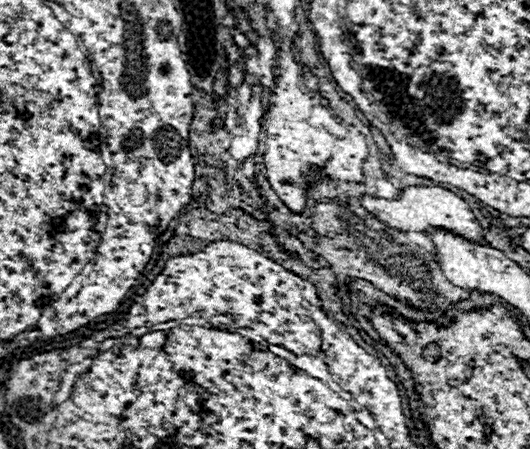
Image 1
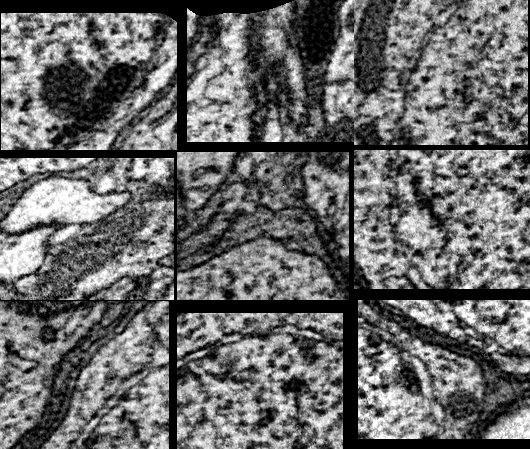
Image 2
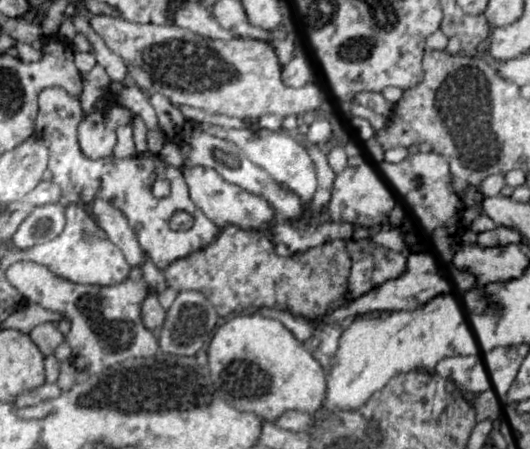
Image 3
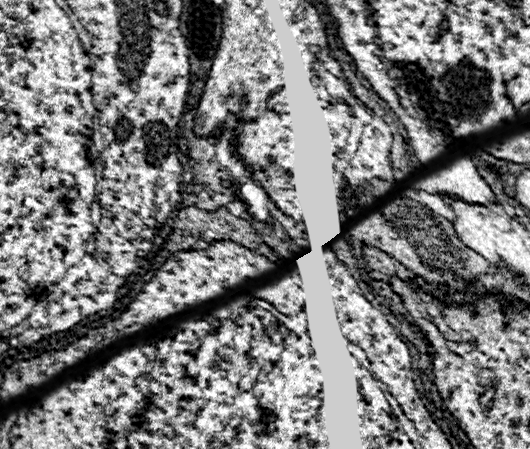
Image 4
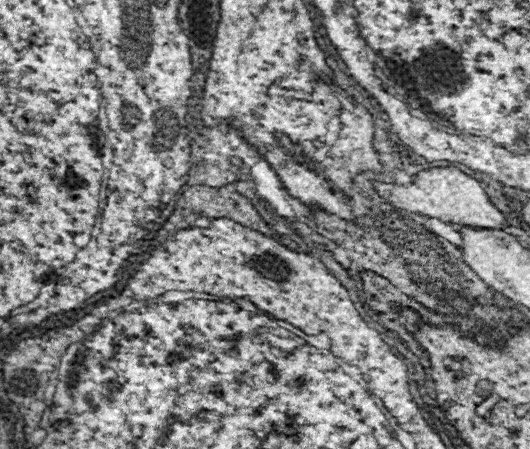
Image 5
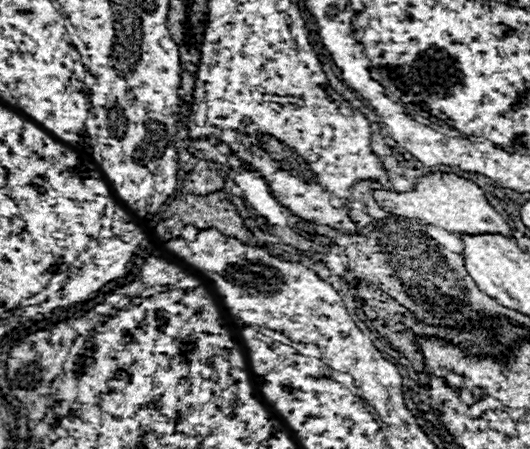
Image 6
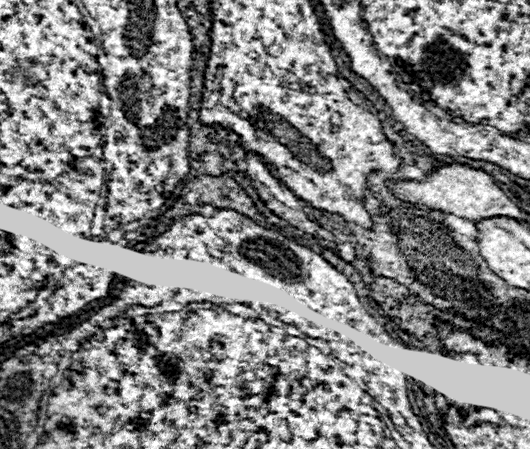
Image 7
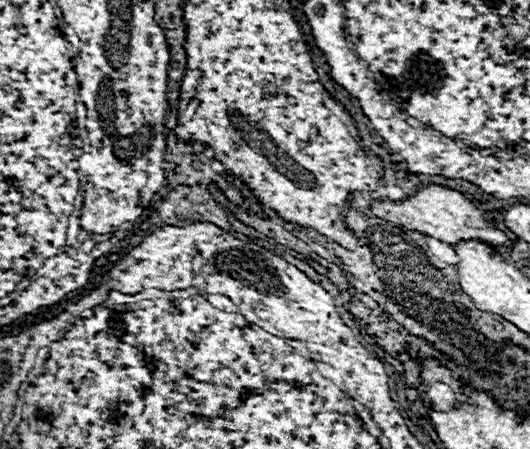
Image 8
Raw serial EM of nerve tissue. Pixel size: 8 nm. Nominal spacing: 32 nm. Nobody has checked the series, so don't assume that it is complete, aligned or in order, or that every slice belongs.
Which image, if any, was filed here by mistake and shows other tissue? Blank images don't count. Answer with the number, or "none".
3

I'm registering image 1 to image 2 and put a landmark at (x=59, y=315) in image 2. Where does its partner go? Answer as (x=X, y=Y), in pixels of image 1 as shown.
(x=422, y=332)

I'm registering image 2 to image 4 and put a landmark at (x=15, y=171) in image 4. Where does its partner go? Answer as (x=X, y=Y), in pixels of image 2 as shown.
(x=478, y=180)

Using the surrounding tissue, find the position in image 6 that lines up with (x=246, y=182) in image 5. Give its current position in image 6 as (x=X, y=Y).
(x=236, y=190)

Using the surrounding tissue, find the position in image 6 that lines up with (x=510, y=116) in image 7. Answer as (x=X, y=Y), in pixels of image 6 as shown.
(x=504, y=126)

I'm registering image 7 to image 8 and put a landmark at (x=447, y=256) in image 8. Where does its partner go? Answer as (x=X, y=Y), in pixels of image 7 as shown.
(x=474, y=235)

